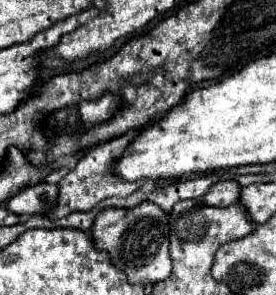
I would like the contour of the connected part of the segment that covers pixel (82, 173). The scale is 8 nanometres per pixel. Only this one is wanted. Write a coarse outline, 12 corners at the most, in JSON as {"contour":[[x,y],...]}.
{"contour":[[130,131],[96,145],[58,183],[46,213],[62,219],[126,197],[142,185],[112,175],[114,157],[136,137]]}

